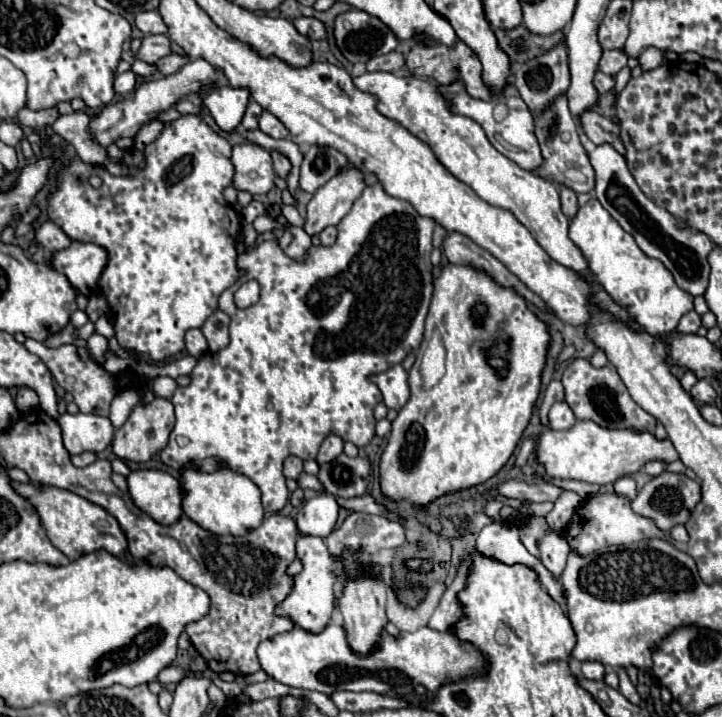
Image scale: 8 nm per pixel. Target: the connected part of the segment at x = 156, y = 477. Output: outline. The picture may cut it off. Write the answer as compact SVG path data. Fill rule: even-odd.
M133 470L127 476L129 494L137 508L149 514L159 524L173 524L181 518L181 488L179 480L163 470Z

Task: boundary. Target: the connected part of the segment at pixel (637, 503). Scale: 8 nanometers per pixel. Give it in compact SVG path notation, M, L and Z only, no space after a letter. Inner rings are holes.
M665 470L659 476L651 478L643 486L643 490L631 502L631 508L633 508L635 514L653 520L655 526L665 532L665 530L669 530L675 524L685 524L687 518L689 518L689 514L691 514L691 510L695 508L695 504L699 500L701 500L701 486L699 486L699 482L687 478L685 474L675 474L675 472Z

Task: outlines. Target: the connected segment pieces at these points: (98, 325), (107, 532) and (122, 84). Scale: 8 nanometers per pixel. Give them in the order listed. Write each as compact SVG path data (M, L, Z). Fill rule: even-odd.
M101 316L101 318L95 322L95 332L101 334L101 336L105 336L107 340L115 336L115 332L113 332L113 324L109 322L107 316Z
M11 482L13 490L23 496L39 514L41 524L49 536L49 540L69 558L75 560L81 554L89 554L93 550L107 550L115 556L125 554L127 550L127 540L125 534L121 532L117 520L103 510L101 506L61 488L53 486L37 486L37 484L21 484L21 482Z
M131 70L123 72L123 74L117 74L115 92L117 94L131 94L133 90L135 90L135 74Z

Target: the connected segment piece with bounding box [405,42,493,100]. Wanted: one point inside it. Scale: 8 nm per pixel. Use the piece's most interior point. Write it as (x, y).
(445, 64)

